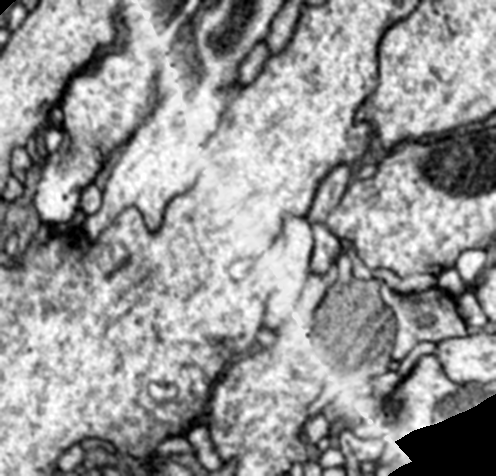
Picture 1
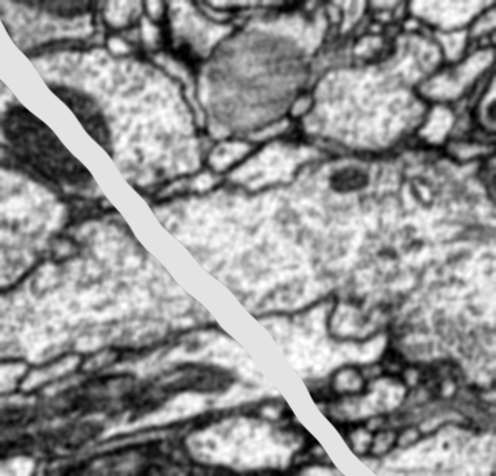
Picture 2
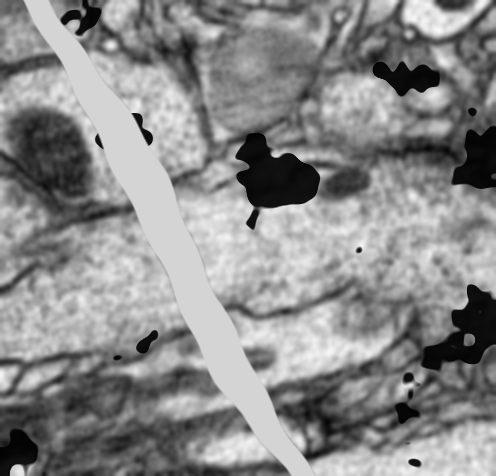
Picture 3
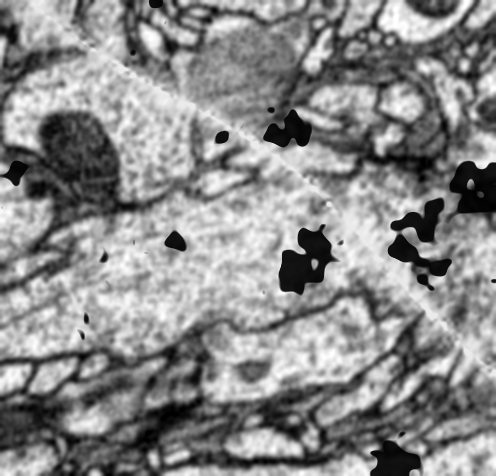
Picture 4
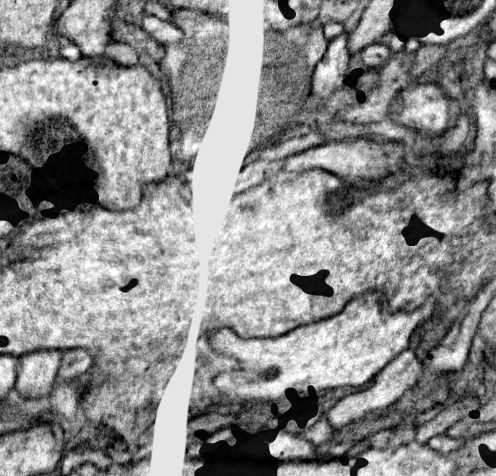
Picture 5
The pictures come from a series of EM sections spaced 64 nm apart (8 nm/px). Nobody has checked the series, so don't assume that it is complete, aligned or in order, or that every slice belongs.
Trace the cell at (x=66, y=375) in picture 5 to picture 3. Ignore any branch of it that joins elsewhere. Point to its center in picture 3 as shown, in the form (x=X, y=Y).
(x=85, y=365)

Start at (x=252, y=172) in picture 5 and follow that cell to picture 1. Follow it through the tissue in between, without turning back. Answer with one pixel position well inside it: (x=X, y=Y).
(x=330, y=189)

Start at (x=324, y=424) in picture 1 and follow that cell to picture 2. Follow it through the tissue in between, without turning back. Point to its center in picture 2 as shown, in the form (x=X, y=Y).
(x=368, y=47)

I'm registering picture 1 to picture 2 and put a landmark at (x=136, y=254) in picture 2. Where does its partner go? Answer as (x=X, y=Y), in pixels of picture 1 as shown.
(x=308, y=154)

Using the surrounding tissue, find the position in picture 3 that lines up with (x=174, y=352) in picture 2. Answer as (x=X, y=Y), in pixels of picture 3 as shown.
(x=167, y=355)

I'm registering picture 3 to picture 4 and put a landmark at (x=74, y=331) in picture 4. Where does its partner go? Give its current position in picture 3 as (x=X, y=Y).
(x=58, y=334)

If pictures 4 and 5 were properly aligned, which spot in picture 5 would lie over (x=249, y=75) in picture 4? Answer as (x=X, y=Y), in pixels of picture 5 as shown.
(x=268, y=83)

